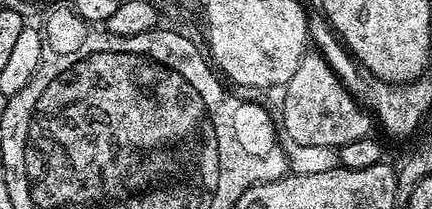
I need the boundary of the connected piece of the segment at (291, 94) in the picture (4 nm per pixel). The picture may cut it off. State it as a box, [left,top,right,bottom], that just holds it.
[279,51,370,147]

